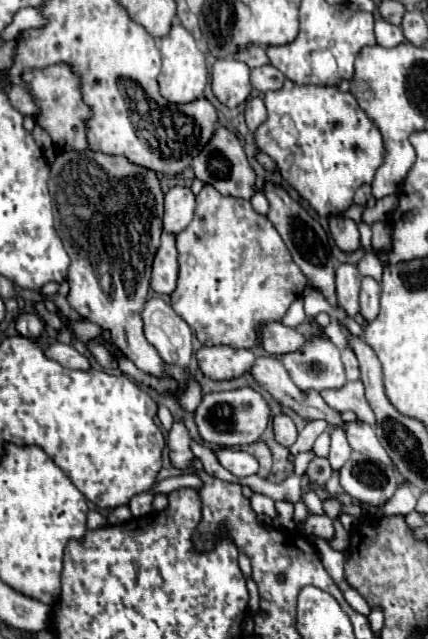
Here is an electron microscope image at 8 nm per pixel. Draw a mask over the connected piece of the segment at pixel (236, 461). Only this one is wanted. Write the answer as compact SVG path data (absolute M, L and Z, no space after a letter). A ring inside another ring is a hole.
M219 447L213 451L217 461L229 469L233 475L237 477L247 477L247 475L255 475L257 469L259 469L259 463L255 457L251 457L249 453L245 451L239 451L239 449L227 449L227 447Z

